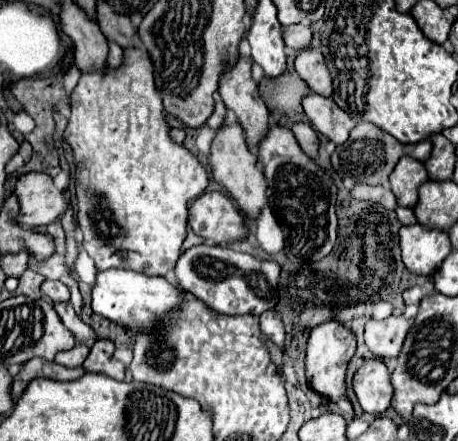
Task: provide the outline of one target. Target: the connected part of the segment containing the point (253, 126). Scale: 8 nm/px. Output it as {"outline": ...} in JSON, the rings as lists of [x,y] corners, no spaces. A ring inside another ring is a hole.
{"outline":[[[239,57],[235,67],[227,71],[219,81],[219,95],[229,111],[235,113],[239,125],[247,135],[247,145],[251,151],[263,141],[269,125],[269,111],[259,97],[257,83],[251,77],[251,61]]]}

